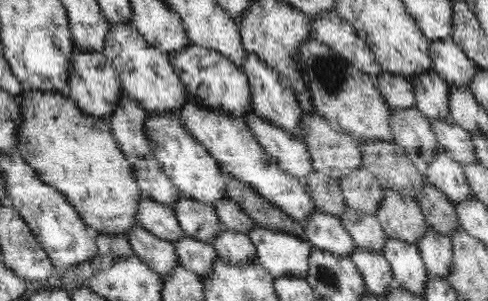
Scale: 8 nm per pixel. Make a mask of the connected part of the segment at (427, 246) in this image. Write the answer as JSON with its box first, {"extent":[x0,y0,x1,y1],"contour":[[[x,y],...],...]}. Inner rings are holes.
{"extent":[417,227,453,279],"contour":[[[433,227],[427,228],[427,234],[417,242],[417,248],[430,278],[447,279],[453,262],[453,243],[451,237],[437,232]]]}

